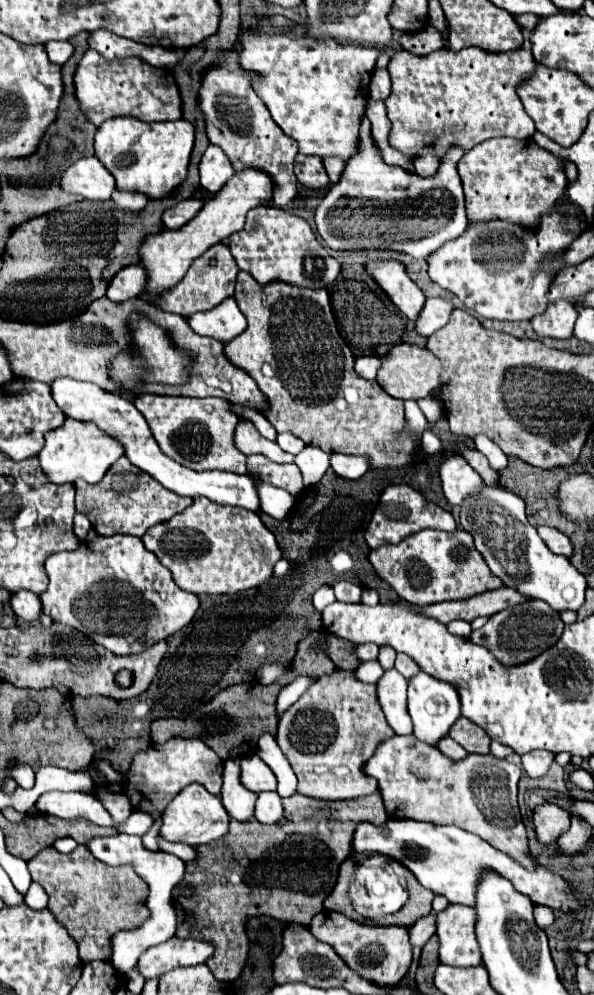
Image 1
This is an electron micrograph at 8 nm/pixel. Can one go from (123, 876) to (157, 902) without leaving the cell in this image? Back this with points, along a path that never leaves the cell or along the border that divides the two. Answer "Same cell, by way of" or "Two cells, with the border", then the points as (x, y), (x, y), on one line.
Two cells, with the border (101, 861), (112, 867), (130, 866), (148, 885), (149, 895), (146, 905), (150, 910), (150, 915), (148, 915), (146, 921), (140, 924)

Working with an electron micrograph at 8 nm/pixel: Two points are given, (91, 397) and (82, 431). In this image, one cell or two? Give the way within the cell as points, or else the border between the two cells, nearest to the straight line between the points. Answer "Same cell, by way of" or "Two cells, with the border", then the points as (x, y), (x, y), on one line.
Two cells, with the border (68, 417), (81, 422), (95, 423), (103, 432), (107, 433), (107, 436), (119, 442), (124, 448), (124, 455)

